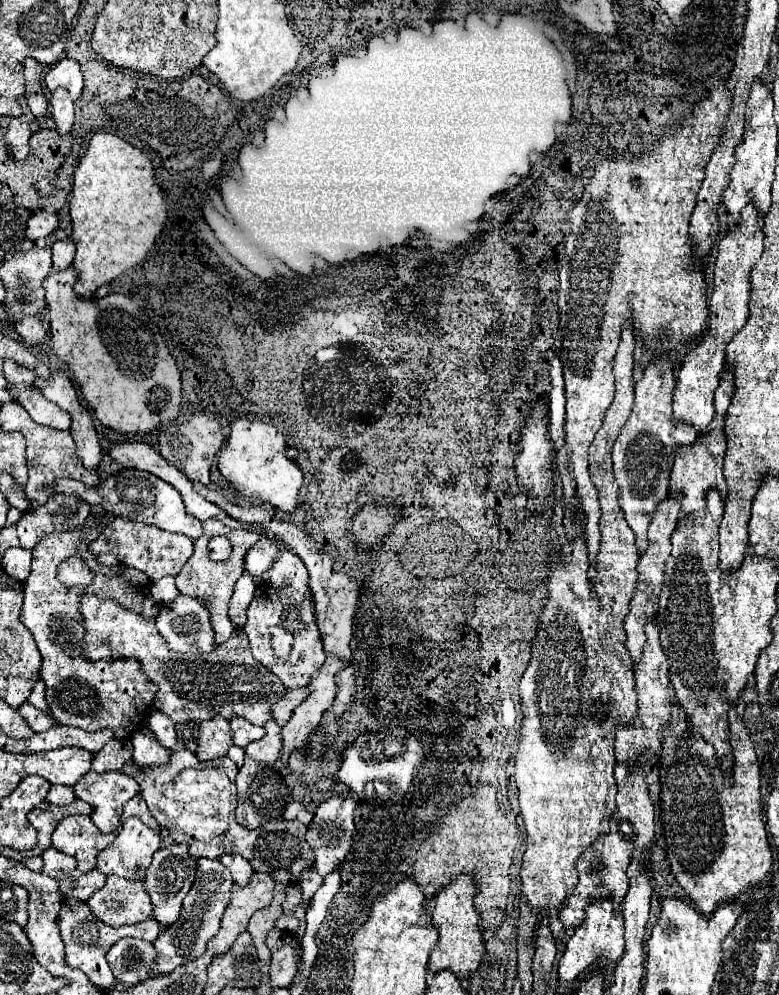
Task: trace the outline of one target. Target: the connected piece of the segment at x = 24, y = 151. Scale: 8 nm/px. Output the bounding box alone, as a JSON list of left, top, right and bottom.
[5,106,33,160]

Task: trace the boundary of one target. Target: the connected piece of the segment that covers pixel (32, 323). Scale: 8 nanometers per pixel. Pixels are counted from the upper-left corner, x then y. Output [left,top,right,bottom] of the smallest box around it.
[15,318,47,346]

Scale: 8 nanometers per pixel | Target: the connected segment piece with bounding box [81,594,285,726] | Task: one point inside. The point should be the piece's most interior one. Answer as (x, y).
(192, 687)

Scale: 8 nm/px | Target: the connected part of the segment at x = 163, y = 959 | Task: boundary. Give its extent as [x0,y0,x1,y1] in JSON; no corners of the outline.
[147,858,233,978]

